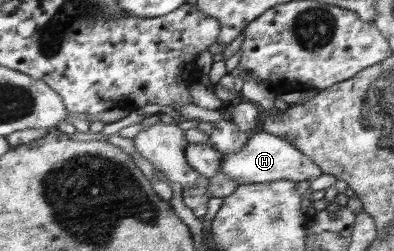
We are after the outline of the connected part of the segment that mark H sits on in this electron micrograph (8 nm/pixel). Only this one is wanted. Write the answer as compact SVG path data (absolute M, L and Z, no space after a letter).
M262 131L249 135L244 147L236 153L228 153L220 161L220 172L226 174L236 184L262 184L276 180L294 180L294 182L313 181L322 176L322 169L304 152L298 150L290 140Z

